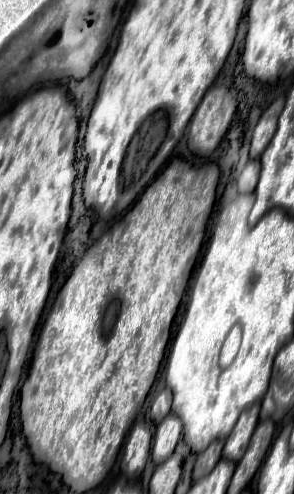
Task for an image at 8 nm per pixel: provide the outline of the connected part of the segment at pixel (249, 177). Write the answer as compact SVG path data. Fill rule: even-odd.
M257 158L249 160L237 178L237 190L239 192L253 192L257 186L257 180L259 180L259 172L261 172L259 160Z

